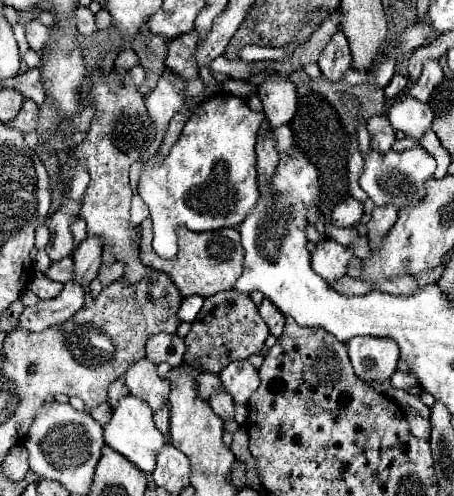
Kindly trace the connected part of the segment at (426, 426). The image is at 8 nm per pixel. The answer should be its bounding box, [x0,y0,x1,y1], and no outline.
[408,417,430,439]

